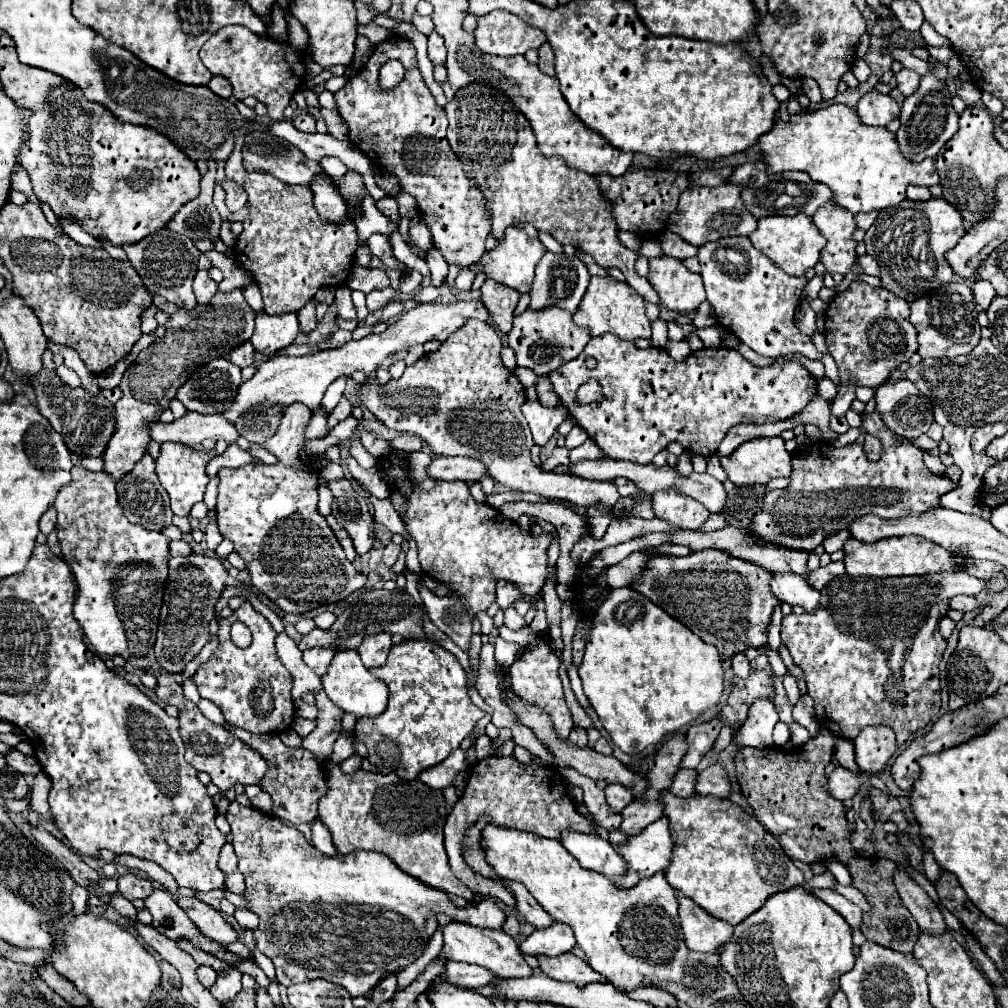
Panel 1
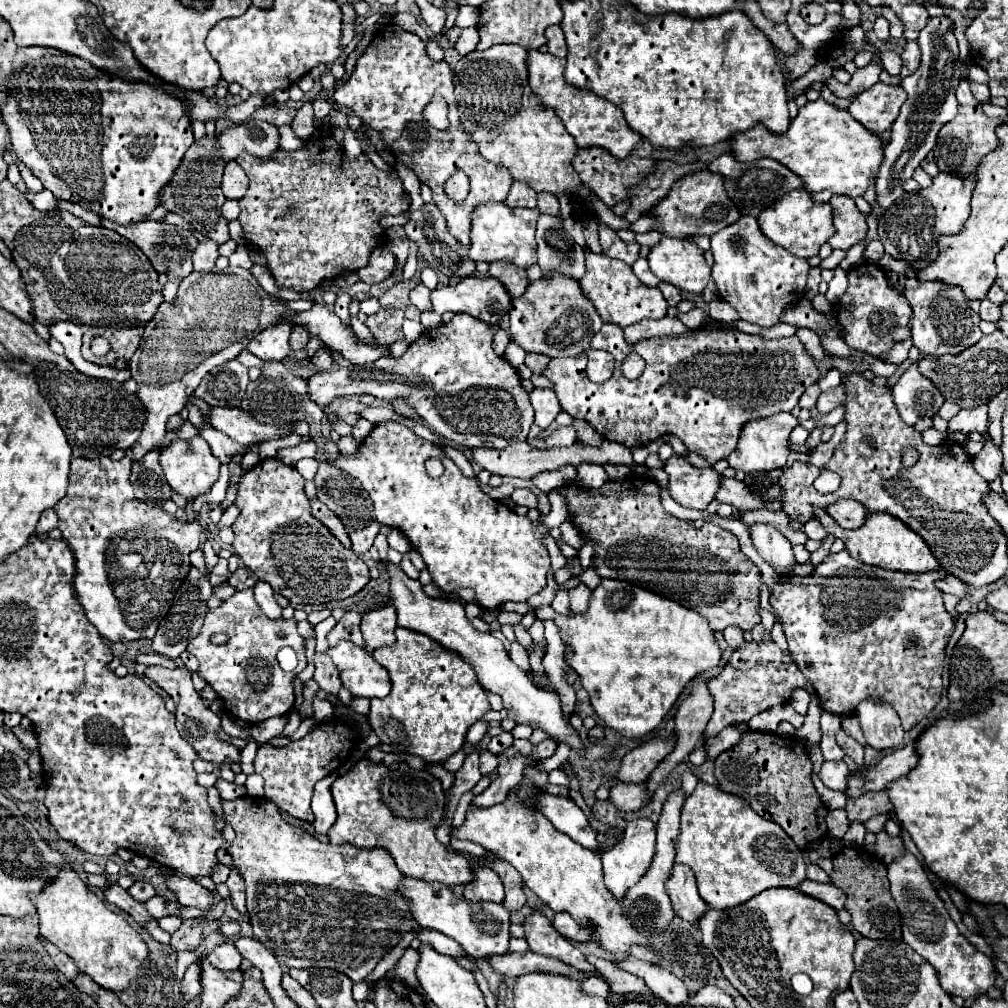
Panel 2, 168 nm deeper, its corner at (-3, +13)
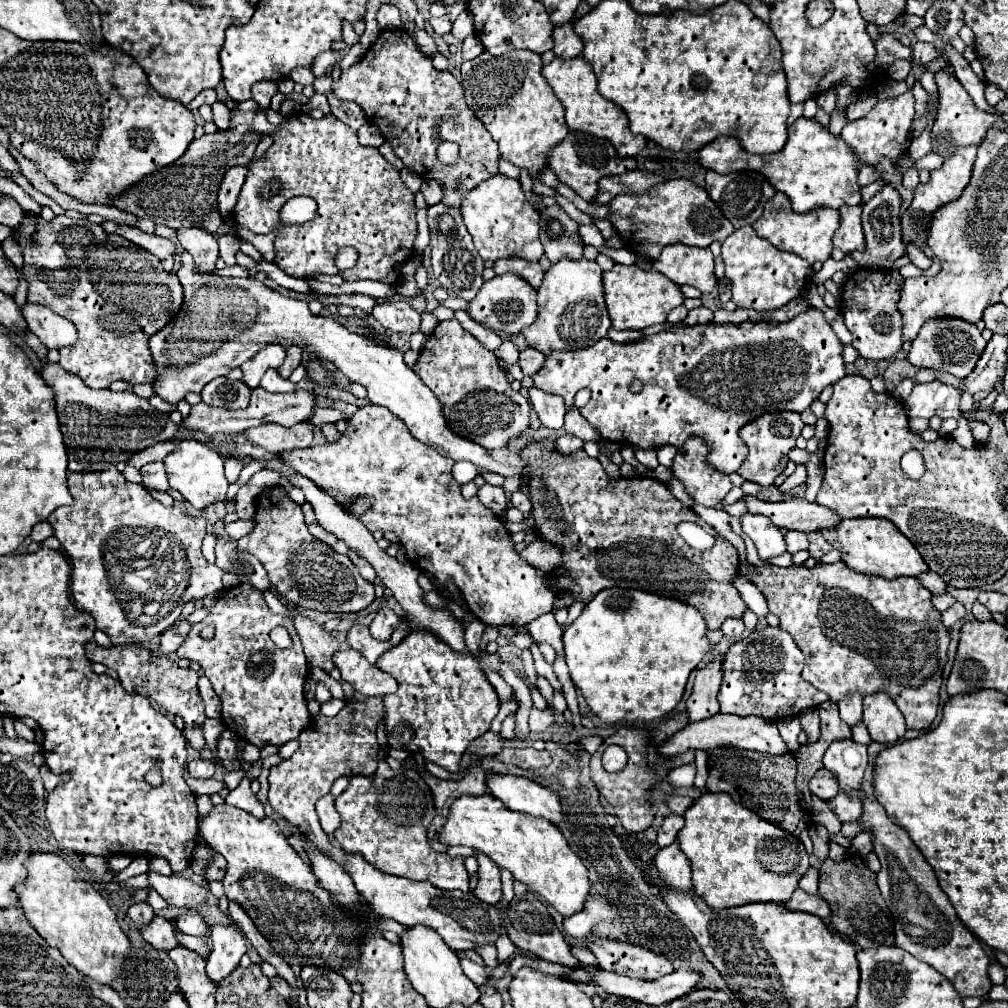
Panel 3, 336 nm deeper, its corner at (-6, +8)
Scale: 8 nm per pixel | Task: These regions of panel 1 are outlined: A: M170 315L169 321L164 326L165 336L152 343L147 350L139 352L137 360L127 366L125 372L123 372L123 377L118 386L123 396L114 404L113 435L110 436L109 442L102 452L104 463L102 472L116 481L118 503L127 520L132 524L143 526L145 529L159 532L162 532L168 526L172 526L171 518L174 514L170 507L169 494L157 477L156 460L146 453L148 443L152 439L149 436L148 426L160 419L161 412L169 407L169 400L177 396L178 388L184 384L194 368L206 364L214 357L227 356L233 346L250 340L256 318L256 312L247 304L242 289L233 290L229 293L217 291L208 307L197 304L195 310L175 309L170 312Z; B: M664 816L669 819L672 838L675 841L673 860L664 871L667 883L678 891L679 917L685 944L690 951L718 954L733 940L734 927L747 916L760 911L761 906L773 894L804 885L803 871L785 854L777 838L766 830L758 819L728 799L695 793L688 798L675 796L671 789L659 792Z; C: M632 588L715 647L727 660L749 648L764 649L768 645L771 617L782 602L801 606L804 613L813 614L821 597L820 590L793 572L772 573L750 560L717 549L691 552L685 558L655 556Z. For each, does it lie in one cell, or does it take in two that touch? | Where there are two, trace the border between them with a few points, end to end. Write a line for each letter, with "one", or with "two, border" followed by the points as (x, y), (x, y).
A: two, border (146, 453), (131, 468), (116, 481)
B: two, border (678, 893), (686, 895), (711, 915), (724, 919), (733, 927)
C: two, border (773, 573), (769, 583), (770, 591), (781, 602)

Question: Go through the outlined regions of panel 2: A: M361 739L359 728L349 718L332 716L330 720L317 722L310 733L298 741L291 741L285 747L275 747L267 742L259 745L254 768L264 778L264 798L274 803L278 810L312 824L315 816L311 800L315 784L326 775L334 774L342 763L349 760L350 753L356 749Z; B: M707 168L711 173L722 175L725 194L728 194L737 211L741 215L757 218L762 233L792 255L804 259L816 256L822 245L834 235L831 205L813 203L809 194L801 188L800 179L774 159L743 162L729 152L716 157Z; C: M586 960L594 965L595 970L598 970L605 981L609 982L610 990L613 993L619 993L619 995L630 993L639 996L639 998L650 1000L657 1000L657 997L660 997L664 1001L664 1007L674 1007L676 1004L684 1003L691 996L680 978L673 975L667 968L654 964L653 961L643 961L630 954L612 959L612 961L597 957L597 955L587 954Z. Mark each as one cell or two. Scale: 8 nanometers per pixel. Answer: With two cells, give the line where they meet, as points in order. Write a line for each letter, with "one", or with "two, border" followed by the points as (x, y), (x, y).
A: one
B: two, border (800, 188), (785, 192), (766, 206), (757, 215), (757, 218)
C: two, border (611, 961), (619, 968), (635, 975), (654, 998)

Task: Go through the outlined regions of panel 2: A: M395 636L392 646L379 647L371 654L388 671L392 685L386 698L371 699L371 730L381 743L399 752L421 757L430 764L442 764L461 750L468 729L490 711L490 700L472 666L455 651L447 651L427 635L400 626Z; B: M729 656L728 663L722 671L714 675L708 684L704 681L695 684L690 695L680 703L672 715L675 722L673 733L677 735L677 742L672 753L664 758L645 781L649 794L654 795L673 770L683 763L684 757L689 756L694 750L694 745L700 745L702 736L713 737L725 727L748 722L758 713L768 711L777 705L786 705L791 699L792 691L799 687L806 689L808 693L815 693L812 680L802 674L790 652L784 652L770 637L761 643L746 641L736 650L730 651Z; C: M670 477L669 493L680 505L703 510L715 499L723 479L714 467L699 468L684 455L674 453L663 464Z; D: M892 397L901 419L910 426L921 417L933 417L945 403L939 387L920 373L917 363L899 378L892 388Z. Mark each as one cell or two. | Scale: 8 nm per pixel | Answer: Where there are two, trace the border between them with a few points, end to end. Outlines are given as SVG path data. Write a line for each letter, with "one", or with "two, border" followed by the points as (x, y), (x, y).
A: one
B: two, border (707, 684), (714, 702), (712, 704), (713, 710), (705, 725), (703, 735)
C: one
D: one

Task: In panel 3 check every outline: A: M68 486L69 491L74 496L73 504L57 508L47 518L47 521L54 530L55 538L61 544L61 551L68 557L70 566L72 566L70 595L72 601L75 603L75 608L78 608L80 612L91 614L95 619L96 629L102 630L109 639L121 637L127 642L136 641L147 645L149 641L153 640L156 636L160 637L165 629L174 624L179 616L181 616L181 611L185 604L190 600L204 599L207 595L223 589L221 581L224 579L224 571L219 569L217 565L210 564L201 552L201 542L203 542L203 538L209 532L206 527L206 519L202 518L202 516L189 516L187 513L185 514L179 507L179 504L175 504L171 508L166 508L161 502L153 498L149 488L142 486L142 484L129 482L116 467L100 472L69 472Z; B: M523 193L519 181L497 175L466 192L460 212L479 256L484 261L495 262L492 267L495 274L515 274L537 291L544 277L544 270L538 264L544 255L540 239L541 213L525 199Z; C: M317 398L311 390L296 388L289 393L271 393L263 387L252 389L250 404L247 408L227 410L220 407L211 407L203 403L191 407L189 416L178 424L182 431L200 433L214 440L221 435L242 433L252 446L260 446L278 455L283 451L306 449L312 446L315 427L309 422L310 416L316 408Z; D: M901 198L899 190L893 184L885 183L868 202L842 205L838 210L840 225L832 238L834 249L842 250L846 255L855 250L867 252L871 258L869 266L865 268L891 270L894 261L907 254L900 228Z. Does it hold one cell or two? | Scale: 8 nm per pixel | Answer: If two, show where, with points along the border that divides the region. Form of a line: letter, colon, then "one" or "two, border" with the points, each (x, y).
A: one
B: two, border (495, 262), (498, 259), (516, 255), (537, 263)
C: two, border (308, 420), (289, 426), (273, 422), (260, 423), (242, 433)
D: two, border (861, 204), (861, 229), (865, 240), (863, 250)

